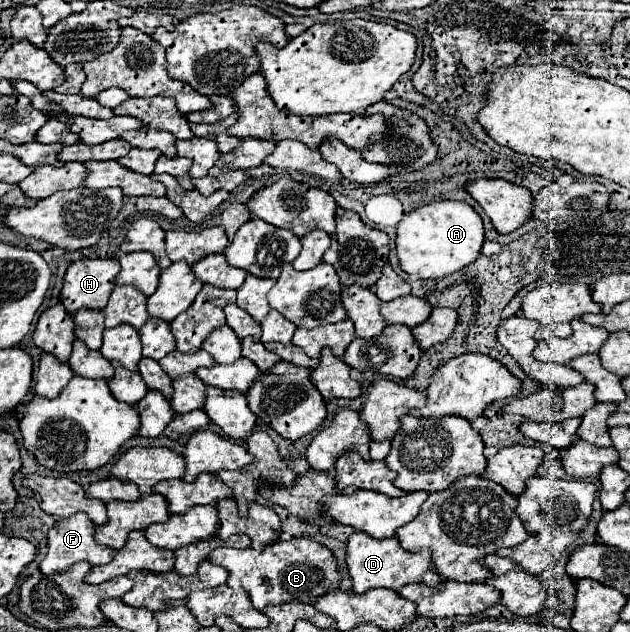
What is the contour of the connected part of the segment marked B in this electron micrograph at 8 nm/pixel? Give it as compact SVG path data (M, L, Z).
M293 537L287 541L275 541L267 545L263 551L247 549L229 549L219 547L209 555L209 561L221 565L229 571L227 585L235 589L243 589L253 607L265 611L269 605L281 603L315 603L329 591L339 589L341 585L341 571L337 557L323 545L315 543L309 537Z

